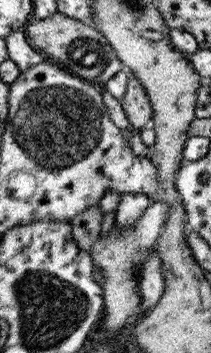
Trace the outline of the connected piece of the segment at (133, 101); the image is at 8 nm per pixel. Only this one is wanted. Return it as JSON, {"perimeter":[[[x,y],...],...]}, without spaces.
{"perimeter":[[[132,72],[127,85],[127,93],[121,98],[123,109],[131,122],[132,129],[138,130],[151,123],[153,106],[145,86]]]}

